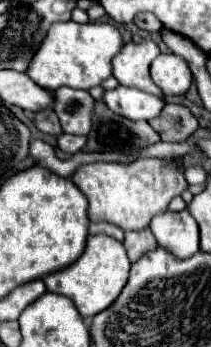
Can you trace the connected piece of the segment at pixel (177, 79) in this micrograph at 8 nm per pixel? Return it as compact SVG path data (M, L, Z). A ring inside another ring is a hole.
M160 53L150 67L154 83L166 95L184 95L192 85L192 71L184 57L174 53Z

